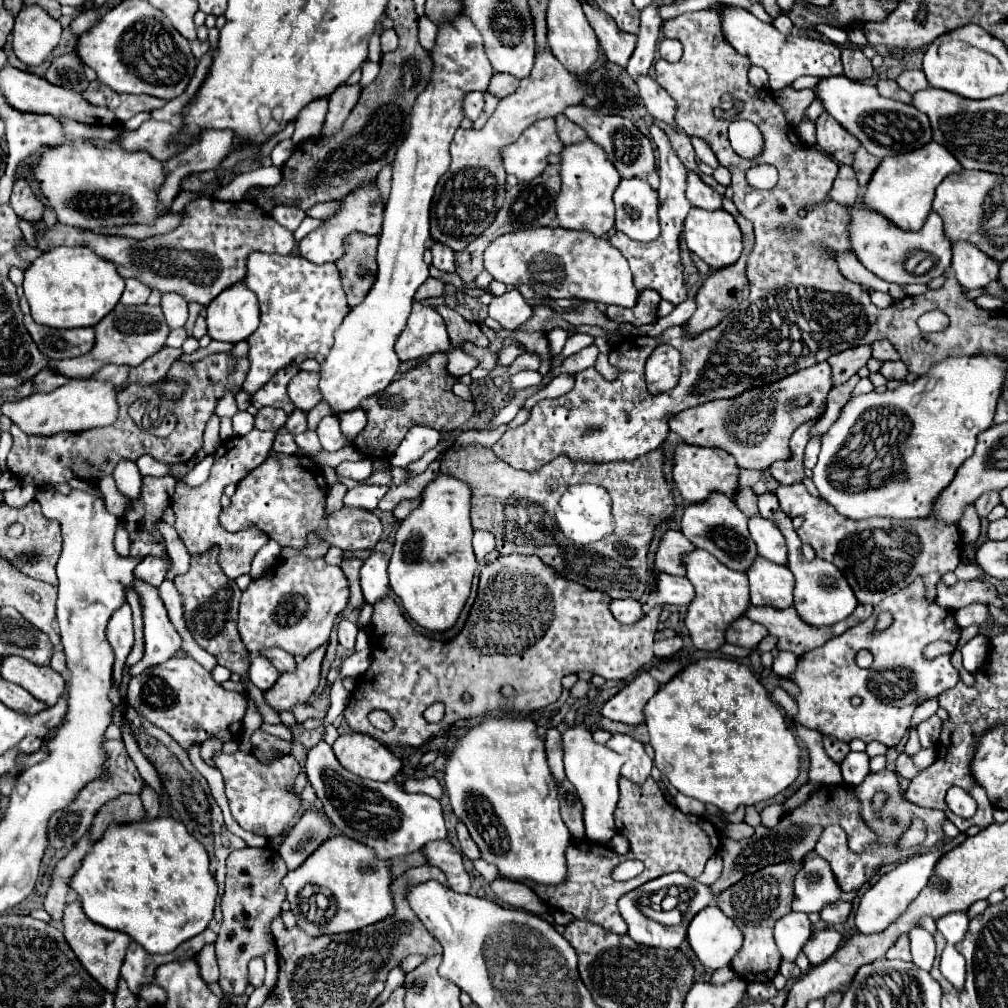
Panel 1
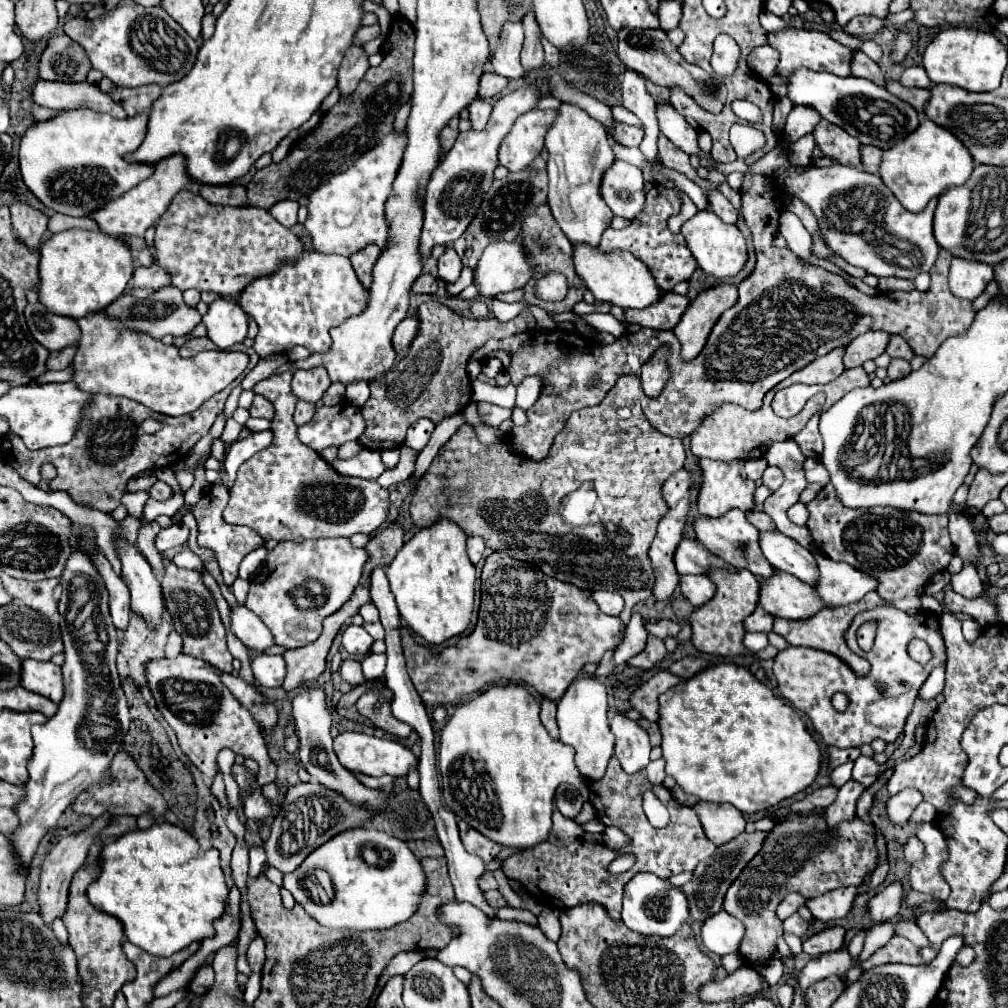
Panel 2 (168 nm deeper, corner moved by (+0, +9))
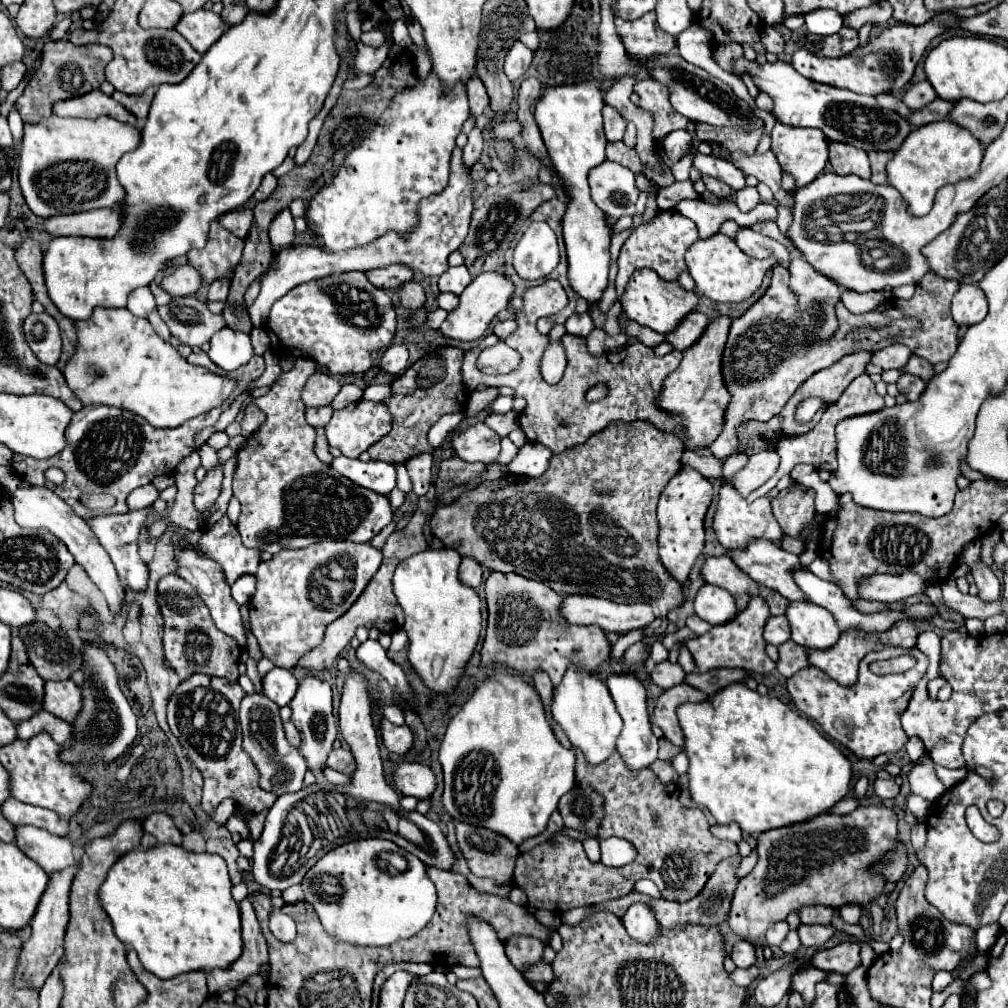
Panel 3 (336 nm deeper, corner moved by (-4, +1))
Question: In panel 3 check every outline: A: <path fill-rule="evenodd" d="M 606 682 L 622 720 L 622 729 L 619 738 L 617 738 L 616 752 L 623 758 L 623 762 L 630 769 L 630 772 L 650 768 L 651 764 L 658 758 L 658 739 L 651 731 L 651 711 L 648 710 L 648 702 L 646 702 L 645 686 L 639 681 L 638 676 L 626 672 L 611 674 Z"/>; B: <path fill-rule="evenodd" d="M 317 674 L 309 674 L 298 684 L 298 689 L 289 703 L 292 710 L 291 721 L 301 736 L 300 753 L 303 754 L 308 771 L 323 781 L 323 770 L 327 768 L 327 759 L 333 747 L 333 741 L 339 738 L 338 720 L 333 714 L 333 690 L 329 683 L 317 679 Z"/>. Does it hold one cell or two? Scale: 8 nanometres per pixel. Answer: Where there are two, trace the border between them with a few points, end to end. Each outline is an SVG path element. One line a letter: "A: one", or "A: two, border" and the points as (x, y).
A: one
B: one

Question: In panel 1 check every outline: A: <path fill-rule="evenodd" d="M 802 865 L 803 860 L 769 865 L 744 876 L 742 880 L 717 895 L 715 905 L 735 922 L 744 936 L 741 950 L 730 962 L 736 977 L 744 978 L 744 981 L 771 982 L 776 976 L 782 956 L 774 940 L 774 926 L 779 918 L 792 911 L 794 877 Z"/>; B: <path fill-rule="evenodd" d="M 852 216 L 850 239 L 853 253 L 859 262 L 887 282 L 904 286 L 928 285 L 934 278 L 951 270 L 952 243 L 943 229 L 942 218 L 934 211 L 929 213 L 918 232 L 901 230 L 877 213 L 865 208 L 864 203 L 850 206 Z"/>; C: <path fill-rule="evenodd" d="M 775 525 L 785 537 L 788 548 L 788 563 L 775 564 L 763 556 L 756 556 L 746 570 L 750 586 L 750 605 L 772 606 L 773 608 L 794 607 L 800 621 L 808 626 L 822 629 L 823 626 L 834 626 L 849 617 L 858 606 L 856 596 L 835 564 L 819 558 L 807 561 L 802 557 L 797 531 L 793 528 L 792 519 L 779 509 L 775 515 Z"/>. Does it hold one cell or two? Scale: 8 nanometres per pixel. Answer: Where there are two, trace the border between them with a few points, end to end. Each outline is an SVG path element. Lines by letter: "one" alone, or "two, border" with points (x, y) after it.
A: one
B: one
C: two, border (787, 564), (794, 579), (792, 606)

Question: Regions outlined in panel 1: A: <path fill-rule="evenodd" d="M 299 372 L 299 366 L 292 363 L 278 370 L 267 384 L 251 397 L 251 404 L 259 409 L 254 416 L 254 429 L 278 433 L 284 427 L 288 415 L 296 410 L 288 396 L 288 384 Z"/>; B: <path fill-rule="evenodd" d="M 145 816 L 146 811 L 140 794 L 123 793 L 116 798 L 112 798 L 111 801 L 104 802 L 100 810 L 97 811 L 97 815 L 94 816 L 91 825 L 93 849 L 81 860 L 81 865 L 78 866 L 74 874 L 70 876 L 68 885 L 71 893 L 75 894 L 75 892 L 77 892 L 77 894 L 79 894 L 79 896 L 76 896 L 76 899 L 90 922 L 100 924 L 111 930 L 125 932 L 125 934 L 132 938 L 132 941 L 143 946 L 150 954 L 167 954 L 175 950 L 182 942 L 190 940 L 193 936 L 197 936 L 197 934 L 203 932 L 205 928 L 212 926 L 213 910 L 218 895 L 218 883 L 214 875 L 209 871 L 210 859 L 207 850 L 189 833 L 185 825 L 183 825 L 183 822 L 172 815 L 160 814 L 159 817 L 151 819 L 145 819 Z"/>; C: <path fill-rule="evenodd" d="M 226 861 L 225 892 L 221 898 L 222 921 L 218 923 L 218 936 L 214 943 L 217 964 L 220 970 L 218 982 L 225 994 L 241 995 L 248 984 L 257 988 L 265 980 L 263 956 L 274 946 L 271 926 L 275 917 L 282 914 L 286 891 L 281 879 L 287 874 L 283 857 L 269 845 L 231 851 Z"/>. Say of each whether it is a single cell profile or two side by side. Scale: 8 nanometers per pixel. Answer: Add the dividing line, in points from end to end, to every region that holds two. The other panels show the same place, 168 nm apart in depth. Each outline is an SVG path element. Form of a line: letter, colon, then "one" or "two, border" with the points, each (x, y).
A: two, border (259, 409), (264, 405), (273, 405), (281, 407), (288, 414)
B: two, border (144, 819), (125, 822), (113, 821), (93, 843)
C: two, border (262, 958), (259, 956), (254, 957), (247, 964), (247, 980), (249, 983)

